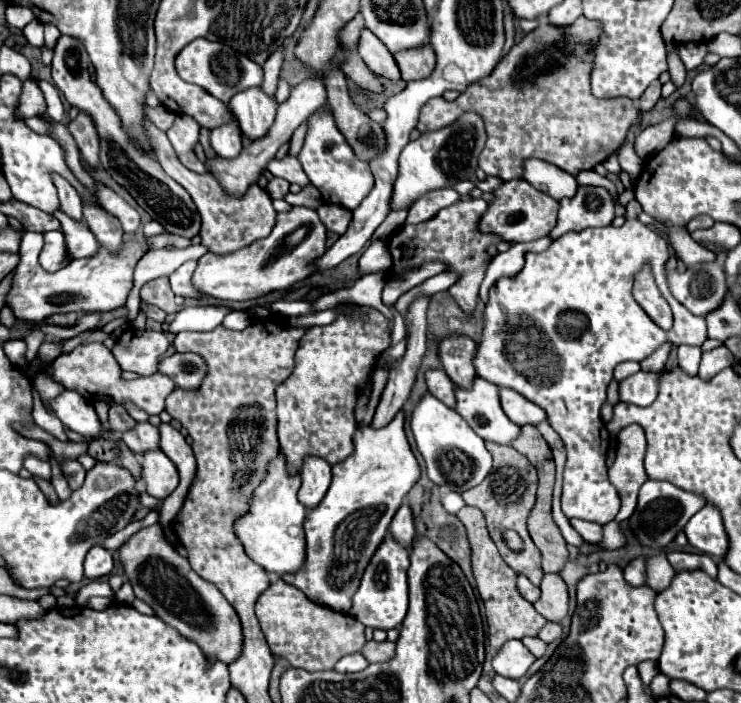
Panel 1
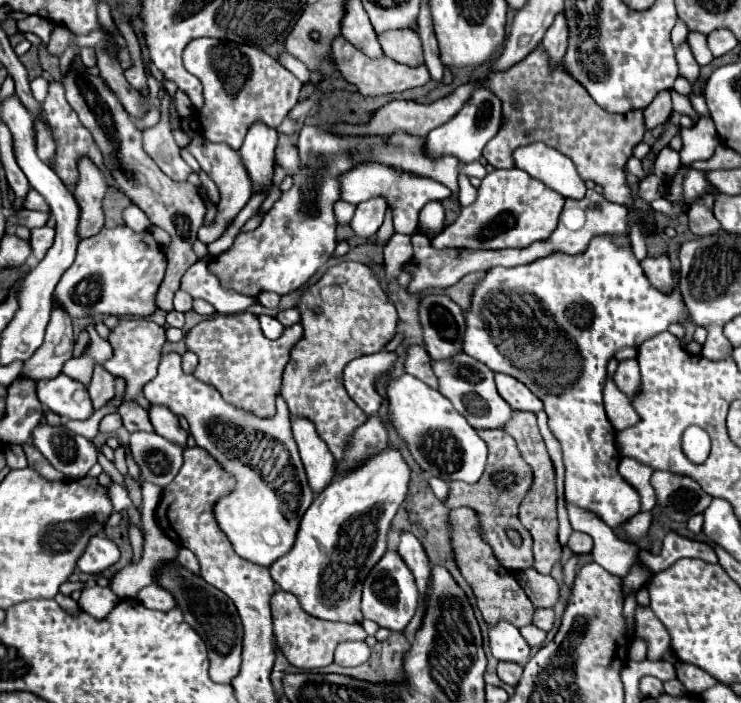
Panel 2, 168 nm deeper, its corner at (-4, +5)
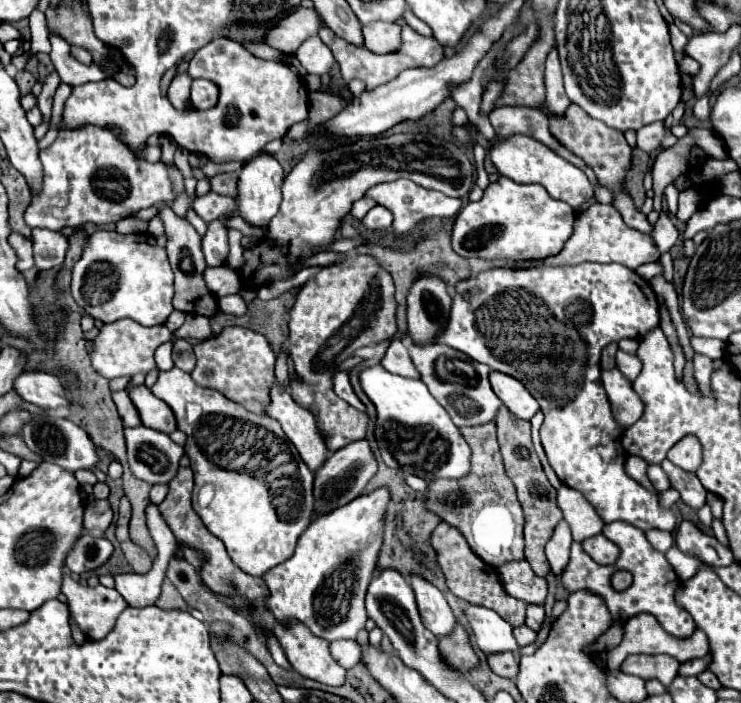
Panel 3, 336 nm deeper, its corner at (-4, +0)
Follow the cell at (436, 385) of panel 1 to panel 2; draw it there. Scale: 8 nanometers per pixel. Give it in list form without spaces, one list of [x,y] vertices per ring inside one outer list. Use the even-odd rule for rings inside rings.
[[[410,346],[406,358],[406,372],[426,382],[430,388],[438,388],[438,378],[432,370],[432,360],[426,354],[424,346]]]

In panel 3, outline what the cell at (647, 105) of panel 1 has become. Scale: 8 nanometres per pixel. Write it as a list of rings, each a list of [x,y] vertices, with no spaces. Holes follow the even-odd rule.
[[[658,121],[654,125],[648,125],[648,127],[642,127],[638,131],[638,149],[646,151],[646,153],[654,153],[660,149],[660,141],[664,139],[666,135],[666,129],[664,129],[664,123]]]

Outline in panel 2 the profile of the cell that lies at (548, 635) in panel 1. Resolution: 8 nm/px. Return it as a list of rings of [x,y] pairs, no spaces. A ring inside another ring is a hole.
[[[538,608],[536,614],[534,614],[534,624],[546,632],[552,630],[554,626],[554,610],[550,608]]]

